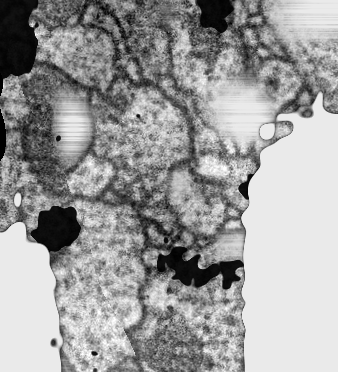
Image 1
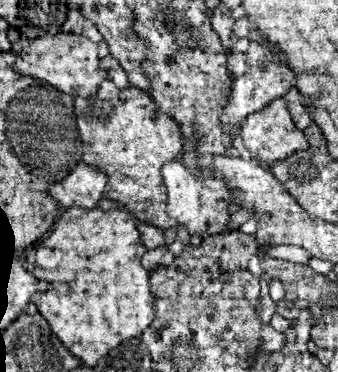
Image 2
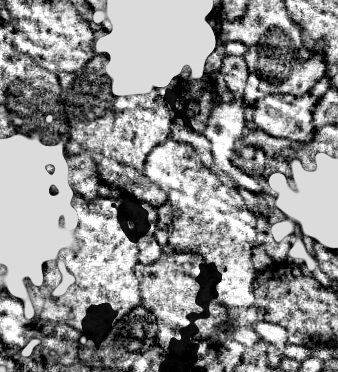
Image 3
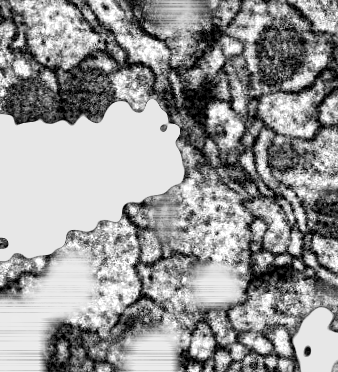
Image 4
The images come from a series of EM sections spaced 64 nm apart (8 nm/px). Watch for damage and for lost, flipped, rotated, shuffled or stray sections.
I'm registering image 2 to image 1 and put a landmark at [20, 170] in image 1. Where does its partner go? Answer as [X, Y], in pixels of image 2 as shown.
[3, 159]

